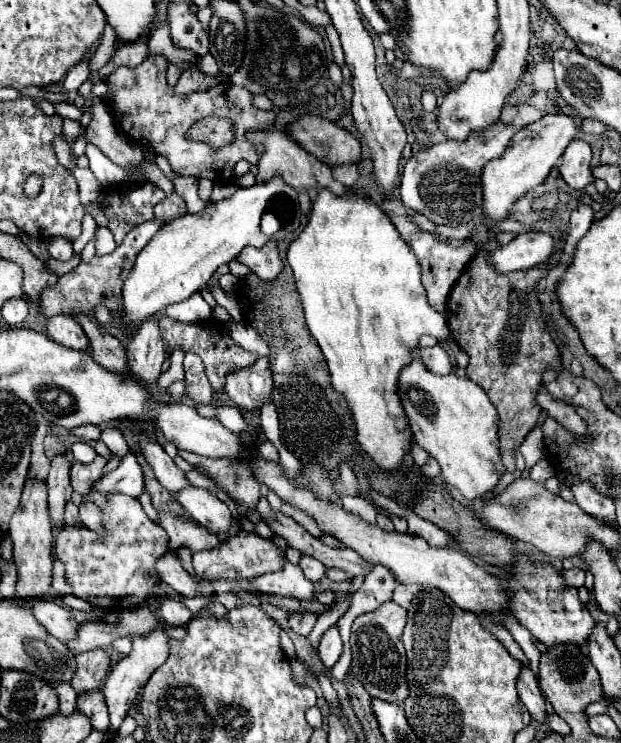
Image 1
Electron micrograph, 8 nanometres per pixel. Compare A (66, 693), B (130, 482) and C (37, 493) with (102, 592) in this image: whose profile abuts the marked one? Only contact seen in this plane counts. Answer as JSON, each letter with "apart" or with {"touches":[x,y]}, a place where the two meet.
{"A":"apart","B":{"touches":[122,494]},"C":{"touches":[53,544]}}

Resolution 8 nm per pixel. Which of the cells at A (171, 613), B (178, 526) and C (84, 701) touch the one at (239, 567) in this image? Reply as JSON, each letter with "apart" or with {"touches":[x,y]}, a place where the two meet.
{"A":"apart","B":{"touches":[208,548]},"C":"apart"}

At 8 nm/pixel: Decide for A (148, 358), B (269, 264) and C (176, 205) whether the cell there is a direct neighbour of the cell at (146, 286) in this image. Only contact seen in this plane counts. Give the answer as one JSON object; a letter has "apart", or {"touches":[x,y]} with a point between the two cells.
{"A":{"touches":[147,318]},"B":{"touches":[254,246]},"C":{"touches":[175,218]}}

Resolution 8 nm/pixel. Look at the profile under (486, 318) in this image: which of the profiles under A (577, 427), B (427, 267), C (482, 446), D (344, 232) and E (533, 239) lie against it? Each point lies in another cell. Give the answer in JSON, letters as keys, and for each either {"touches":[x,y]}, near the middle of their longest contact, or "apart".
{"A":{"touches":[535,400]},"B":{"touches":[457,280]},"C":{"touches":[496,419]},"D":{"touches":[448,327]},"E":{"touches":[510,271]}}

